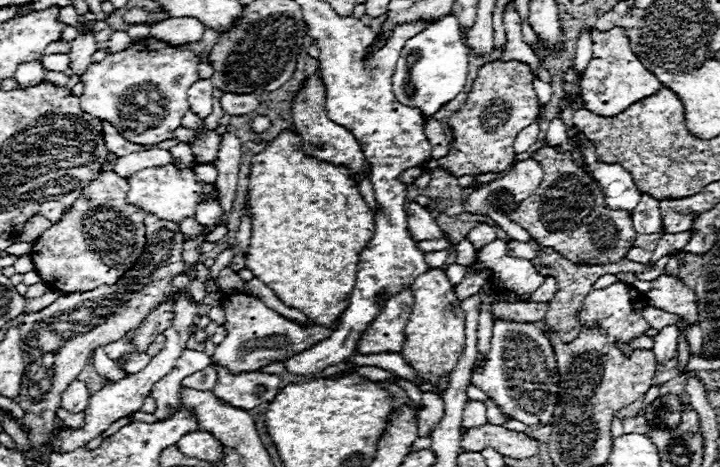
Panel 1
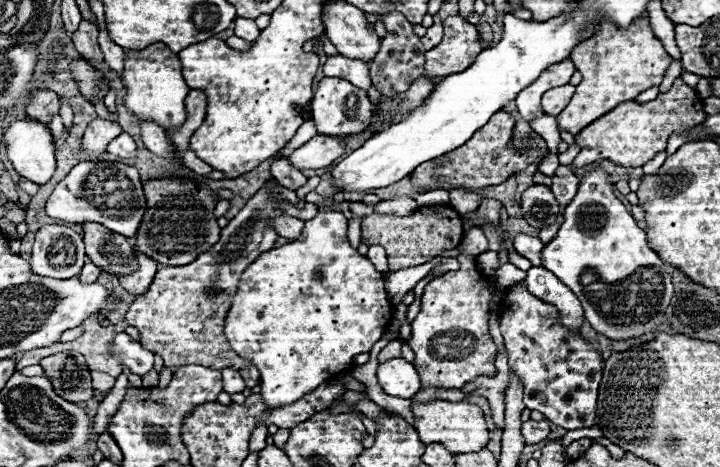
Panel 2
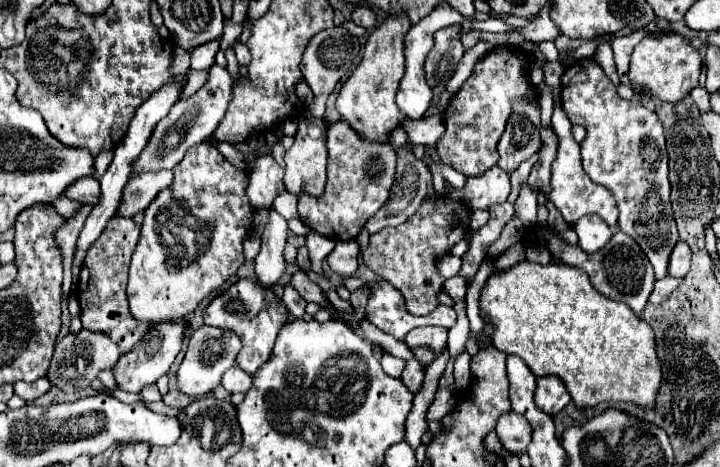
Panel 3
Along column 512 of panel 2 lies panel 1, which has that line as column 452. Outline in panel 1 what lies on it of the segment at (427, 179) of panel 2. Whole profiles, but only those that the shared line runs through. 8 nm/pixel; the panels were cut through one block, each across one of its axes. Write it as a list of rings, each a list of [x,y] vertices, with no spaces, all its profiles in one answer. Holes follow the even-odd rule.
[[[488,62],[480,68],[478,78],[468,94],[466,104],[450,118],[454,142],[450,152],[440,158],[440,168],[460,178],[464,174],[506,172],[514,162],[514,138],[520,130],[538,118],[538,98],[532,88],[532,70],[524,62]]]

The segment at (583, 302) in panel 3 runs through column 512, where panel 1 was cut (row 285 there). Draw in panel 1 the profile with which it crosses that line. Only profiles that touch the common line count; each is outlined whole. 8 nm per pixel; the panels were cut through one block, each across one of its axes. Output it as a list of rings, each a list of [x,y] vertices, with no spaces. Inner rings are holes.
[[[286,130],[252,158],[248,212],[252,218],[252,238],[246,268],[270,286],[286,306],[298,308],[314,324],[332,326],[350,304],[348,294],[356,284],[360,252],[374,234],[374,214],[360,196],[356,182],[348,176],[348,170],[306,156],[300,136]]]

